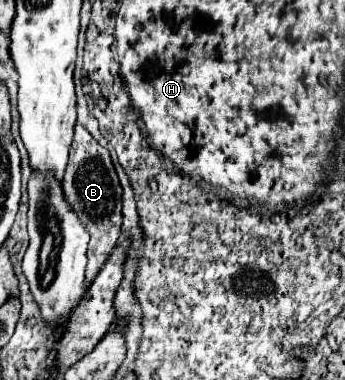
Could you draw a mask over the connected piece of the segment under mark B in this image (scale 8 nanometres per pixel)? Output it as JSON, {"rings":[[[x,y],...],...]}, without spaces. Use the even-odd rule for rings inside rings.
{"rings":[[[76,124],[74,130],[74,142],[72,142],[72,154],[68,160],[68,170],[62,182],[64,200],[74,210],[78,220],[86,226],[90,232],[90,244],[88,244],[88,266],[86,266],[86,282],[84,288],[94,282],[94,278],[100,274],[102,266],[110,258],[112,250],[118,244],[120,230],[122,230],[122,186],[118,182],[110,152],[102,148],[92,134],[82,126]]]}

